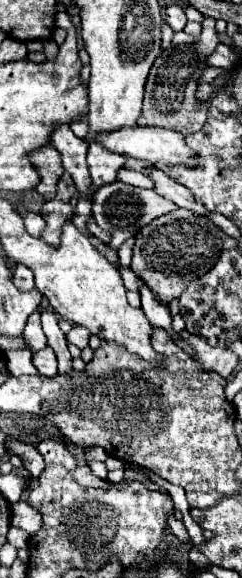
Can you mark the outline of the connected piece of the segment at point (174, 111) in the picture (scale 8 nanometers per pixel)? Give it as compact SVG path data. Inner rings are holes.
M204 19L204 23L202 23L204 29L202 29L202 35L198 41L176 45L158 55L158 59L154 61L154 65L150 69L152 79L146 81L144 107L142 107L142 115L138 117L138 125L166 127L166 129L174 129L182 135L200 131L202 123L208 117L208 103L196 99L196 91L198 91L202 71L206 71L210 67L208 57L214 53L216 45L220 43L214 25L216 25L214 19Z

